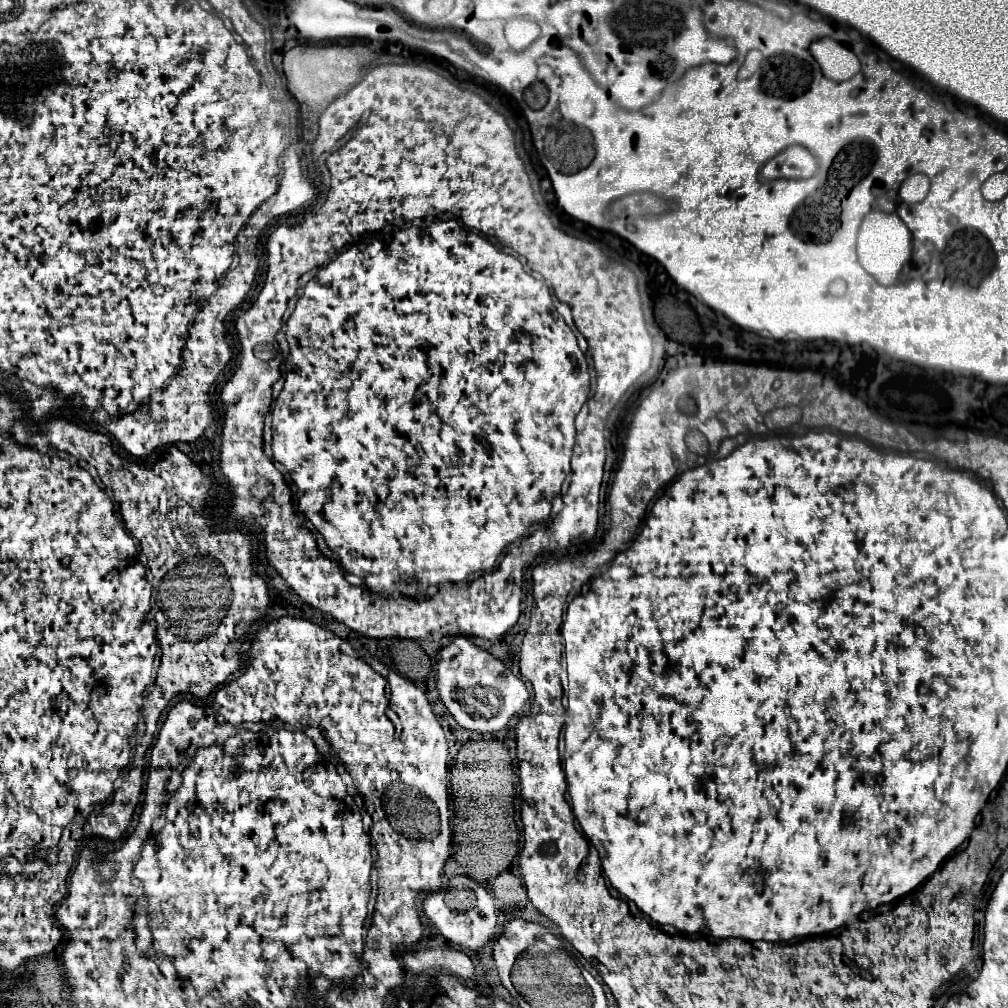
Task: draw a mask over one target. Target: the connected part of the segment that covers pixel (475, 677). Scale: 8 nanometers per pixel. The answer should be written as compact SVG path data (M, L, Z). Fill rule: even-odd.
M464 636L456 638L454 644L458 646L458 654L454 654L452 658L436 660L438 692L448 712L456 714L456 722L468 730L498 732L506 728L510 718L516 716L530 700L524 682L518 676L514 676L504 662L484 652Z

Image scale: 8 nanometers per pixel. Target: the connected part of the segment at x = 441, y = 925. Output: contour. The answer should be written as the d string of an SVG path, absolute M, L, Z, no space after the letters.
M454 876L448 880L448 884L444 888L434 892L432 896L426 896L424 912L436 924L436 928L448 942L464 946L474 952L478 952L492 940L492 936L496 932L496 924L498 924L492 894L480 882L476 882L468 876Z

